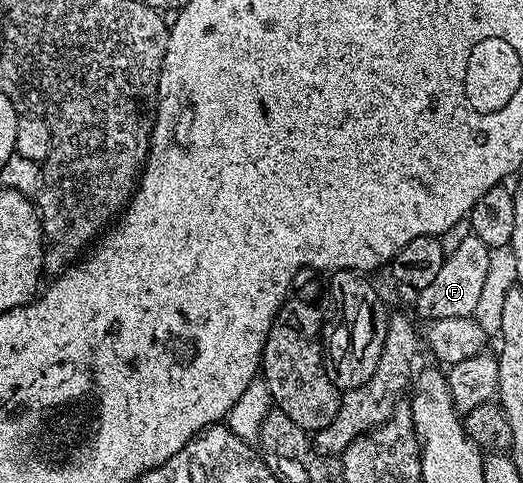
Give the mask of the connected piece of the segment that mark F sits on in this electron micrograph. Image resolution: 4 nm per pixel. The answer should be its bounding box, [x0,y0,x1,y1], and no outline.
[415,236,493,321]

